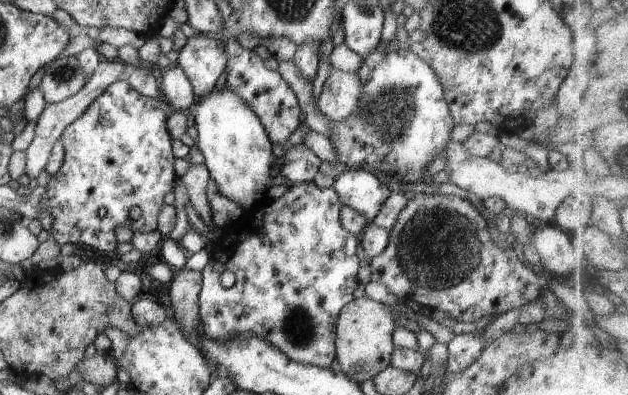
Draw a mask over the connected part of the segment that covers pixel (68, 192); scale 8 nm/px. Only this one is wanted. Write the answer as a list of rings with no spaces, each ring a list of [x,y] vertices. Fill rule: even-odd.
[[[117,80],[89,104],[80,118],[63,130],[60,140],[65,148],[65,160],[46,186],[48,209],[53,216],[50,234],[55,242],[61,246],[75,243],[99,252],[111,252],[118,245],[115,236],[118,227],[129,227],[134,234],[157,231],[159,212],[166,205],[164,197],[174,192],[178,177],[173,166],[177,158],[172,152],[173,138],[167,129],[167,120],[164,107],[160,106],[158,100],[142,96],[127,82]],[[133,208],[139,208],[142,212],[137,220],[129,216]]]

